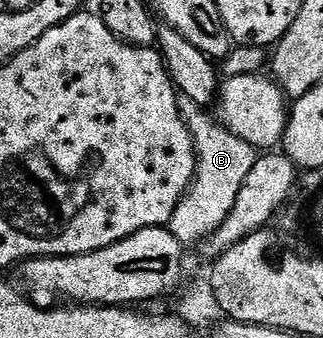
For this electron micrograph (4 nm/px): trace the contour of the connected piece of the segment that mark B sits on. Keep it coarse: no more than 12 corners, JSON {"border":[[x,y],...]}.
{"border":[[178,92],[194,182],[168,229],[201,244],[235,207],[258,152]]}

